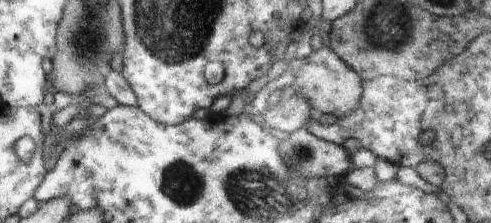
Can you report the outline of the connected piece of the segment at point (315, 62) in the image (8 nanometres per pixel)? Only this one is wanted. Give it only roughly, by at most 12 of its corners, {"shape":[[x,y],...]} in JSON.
{"shape":[[332,50],[296,70],[296,86],[324,114],[346,116],[362,86]]}

